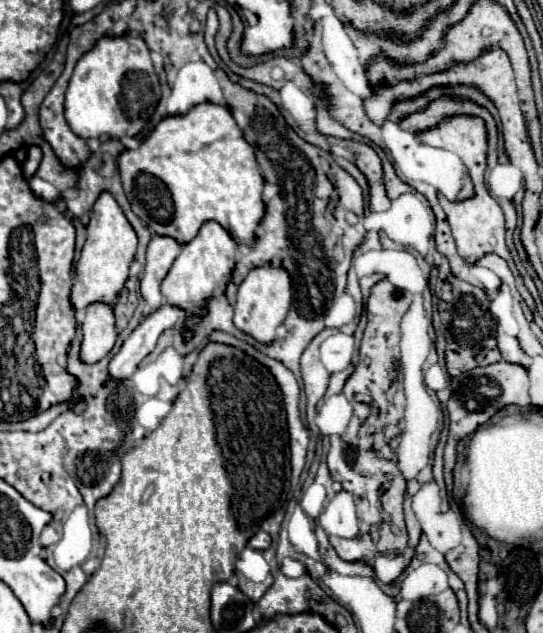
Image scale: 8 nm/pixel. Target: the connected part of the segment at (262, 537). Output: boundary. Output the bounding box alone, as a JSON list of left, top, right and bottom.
[247,530,271,550]

